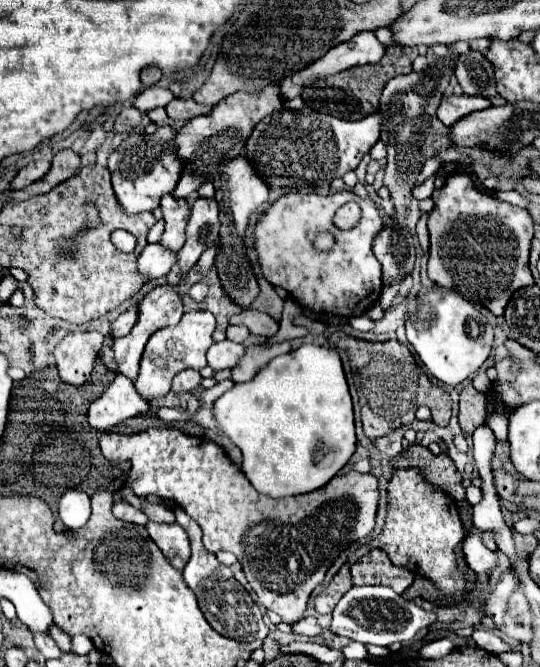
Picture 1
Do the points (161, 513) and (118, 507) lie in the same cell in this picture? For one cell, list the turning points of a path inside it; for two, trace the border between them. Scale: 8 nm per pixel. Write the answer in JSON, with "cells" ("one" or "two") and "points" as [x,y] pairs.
{"cells":"two","points":[[124,501],[127,501],[129,504],[132,504],[135,508],[141,510],[141,512],[144,512],[147,515],[148,521]]}

